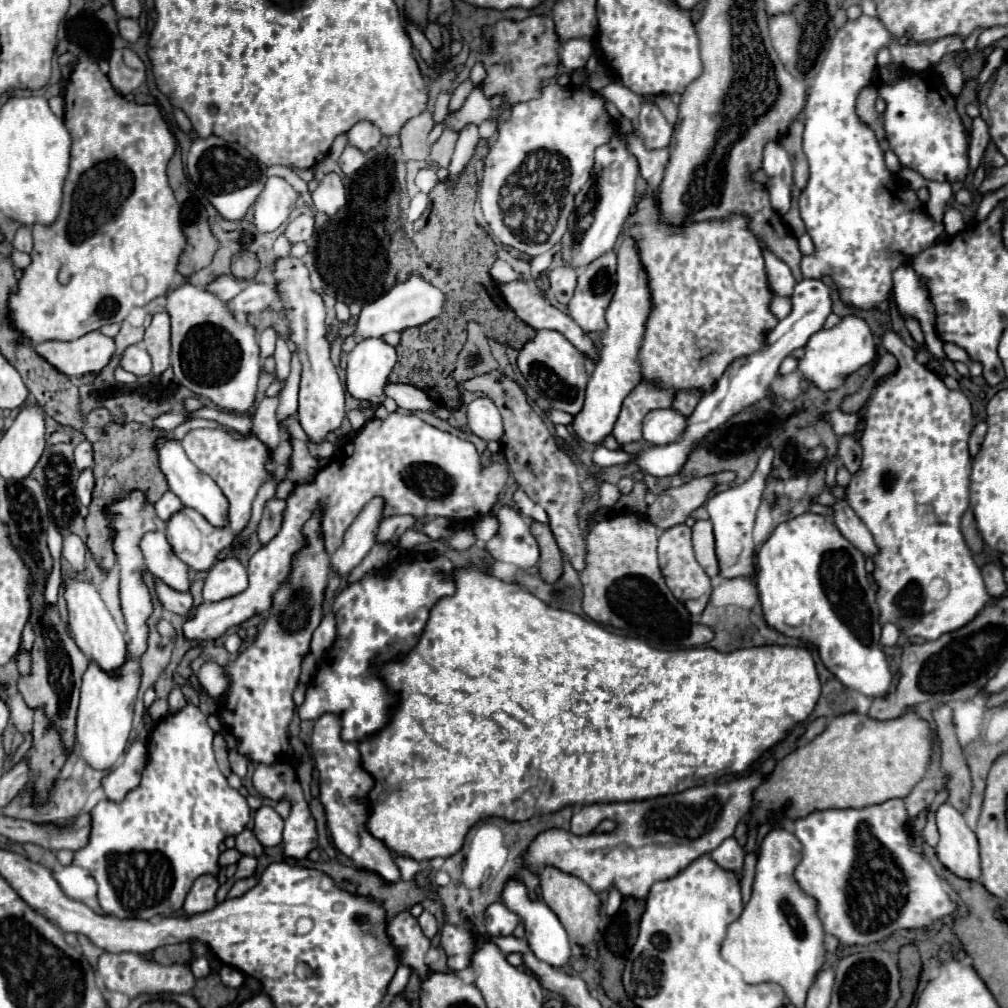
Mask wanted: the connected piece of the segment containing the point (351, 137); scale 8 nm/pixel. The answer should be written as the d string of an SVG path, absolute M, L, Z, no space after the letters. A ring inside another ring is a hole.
M357 122L349 132L347 132L347 140L351 146L355 146L361 152L369 152L371 148L375 148L381 140L379 128L371 126L371 122Z

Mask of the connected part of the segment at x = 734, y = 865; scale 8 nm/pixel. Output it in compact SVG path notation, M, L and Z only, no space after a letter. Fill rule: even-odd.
M727 838L727 842L723 842L719 848L715 848L711 854L711 860L715 860L723 870L735 870L737 878L741 878L741 870L743 870L743 858L745 852L743 848L737 844L735 838Z

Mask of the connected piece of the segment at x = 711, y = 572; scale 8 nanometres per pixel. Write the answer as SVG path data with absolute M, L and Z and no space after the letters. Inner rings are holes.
M697 520L693 526L693 548L697 562L703 566L707 576L715 578L719 576L719 560L715 554L715 536L713 536L713 524L709 520Z

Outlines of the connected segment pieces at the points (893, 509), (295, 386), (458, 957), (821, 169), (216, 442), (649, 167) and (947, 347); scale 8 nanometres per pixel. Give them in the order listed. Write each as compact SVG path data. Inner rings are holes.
M885 332L883 346L897 358L899 368L875 386L865 406L865 430L859 440L863 448L863 462L861 470L853 474L849 482L847 502L865 522L879 546L879 554L873 558L873 578L879 584L877 602L881 610L881 624L893 622L905 636L935 640L941 634L955 632L969 624L983 612L991 598L983 584L981 570L977 568L961 534L961 516L969 506L971 456L967 440L973 428L973 412L967 396L961 390L949 390L939 376L935 376L925 364L917 362L917 352L909 348L897 332ZM937 578L947 586L941 600L937 600L931 590L931 584Z
M293 352L291 360L291 374L285 382L285 388L279 394L279 406L277 406L277 420L283 424L287 418L297 416L297 398L299 398L299 382L301 382L301 360L299 352Z
M441 924L441 948L447 954L447 966L455 972L461 972L469 966L473 940L471 934L459 924Z
M861 14L855 20L847 20L837 28L831 38L827 56L809 88L805 104L805 132L803 132L803 152L809 160L811 176L809 184L799 196L799 210L805 222L807 234L815 242L815 254L801 258L803 278L821 278L823 274L831 276L839 288L839 296L847 300L853 308L869 310L881 300L885 300L893 288L891 270L903 262L911 262L915 254L933 246L935 240L943 234L943 224L931 220L925 212L925 206L917 200L915 190L911 190L889 174L883 160L883 150L873 134L873 130L859 120L855 114L855 102L863 88L873 84L877 70L877 52L891 44L893 36L887 32L879 18Z
M195 428L195 430L189 430L187 436L181 440L181 446L183 446L187 458L201 472L211 476L213 482L223 490L225 498L229 500L229 510L227 510L229 522L227 522L227 526L221 526L221 528L209 524L197 510L183 508L183 512L187 516L191 516L193 522L199 526L203 542L201 542L201 550L197 554L193 554L193 556L185 554L185 556L179 556L179 558L191 570L205 572L205 570L209 570L215 564L215 556L219 554L219 550L231 546L235 536L247 526L247 522L251 518L251 502L255 500L255 494L257 494L259 486L265 484L267 480L271 480L271 474L267 470L271 452L269 452L267 444L257 440L257 436L253 432L243 434L243 438L235 438L231 432L227 432L223 428Z
M631 134L627 138L627 150L637 156L639 160L639 168L641 168L641 176L647 180L649 186L659 186L665 174L665 166L669 162L669 148L663 150L647 150L643 146L643 142Z
M945 342L943 344L943 350L945 350L945 354L949 356L949 360L953 360L953 362L965 362L965 364L969 364L971 362L971 358L969 358L969 354L963 350L963 348L959 348L959 346L955 346L955 344L951 344L951 342Z

